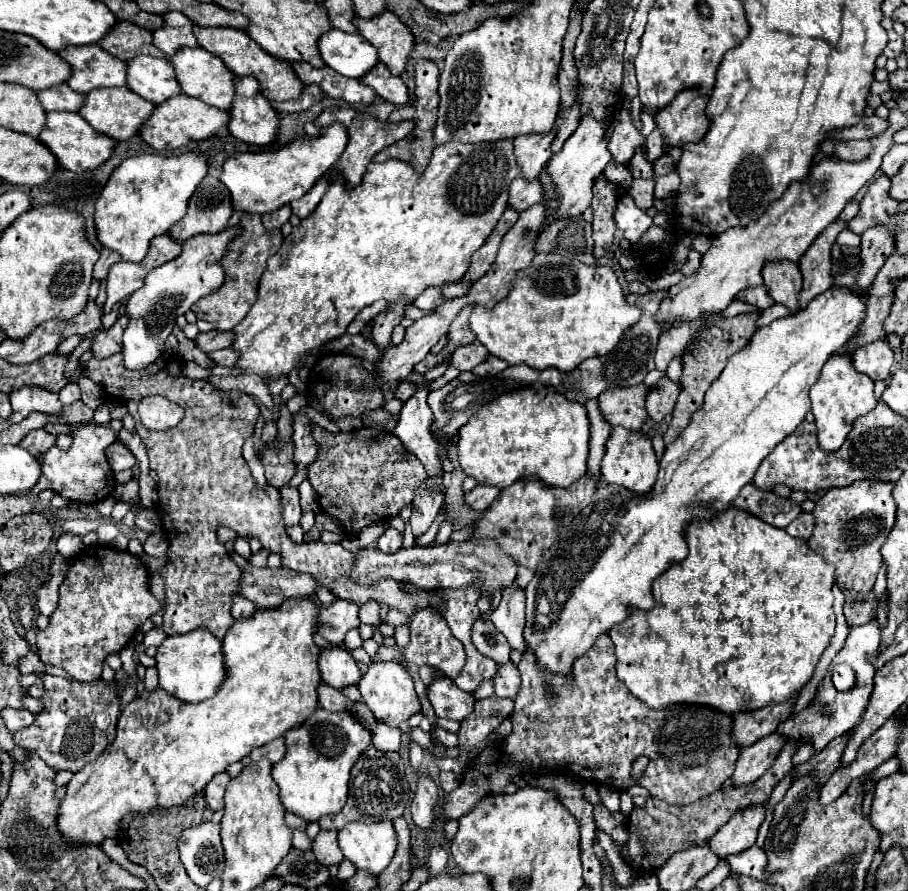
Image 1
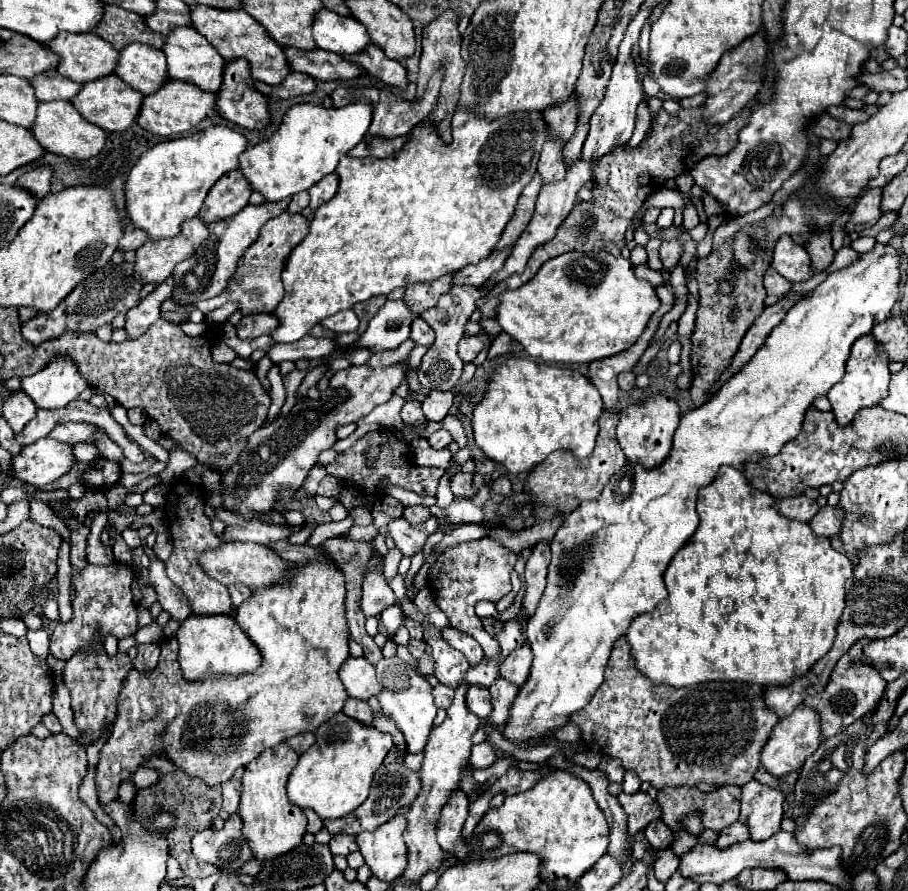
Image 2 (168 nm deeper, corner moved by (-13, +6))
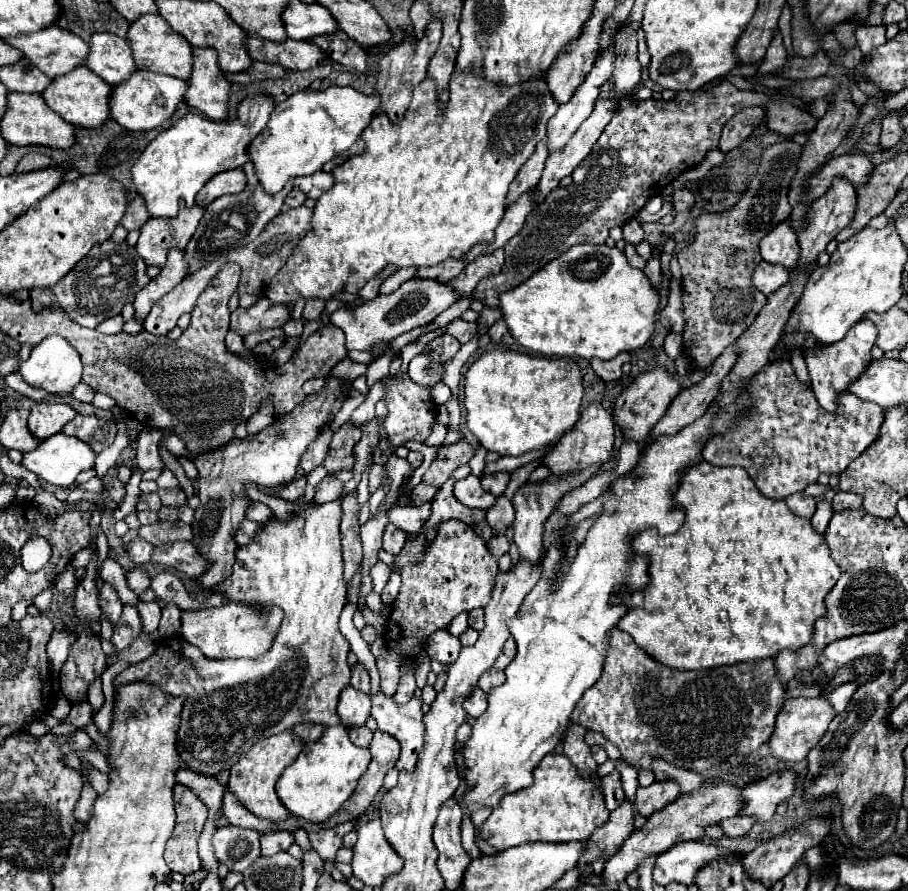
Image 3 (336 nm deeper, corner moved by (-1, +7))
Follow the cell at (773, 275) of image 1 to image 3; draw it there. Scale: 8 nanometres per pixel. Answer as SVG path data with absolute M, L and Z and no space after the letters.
M785 221L761 239L759 251L761 251L763 261L771 265L783 265L785 269L793 269L799 263L801 247L797 243L795 231Z

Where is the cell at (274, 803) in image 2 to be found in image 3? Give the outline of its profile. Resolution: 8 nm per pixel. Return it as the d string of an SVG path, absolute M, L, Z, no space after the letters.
M285 731L285 735L273 735L269 739L263 739L261 743L253 745L241 759L237 765L231 767L231 779L227 789L233 791L233 795L243 803L243 807L247 811L251 811L257 817L271 817L273 823L283 823L289 817L289 811L285 809L285 805L279 801L277 793L275 793L275 783L281 777L283 769L289 767L297 755L301 753L303 743L301 739L297 739L295 735L291 735L289 731Z

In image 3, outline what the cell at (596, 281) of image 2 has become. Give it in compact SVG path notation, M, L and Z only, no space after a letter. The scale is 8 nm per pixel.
M575 245L561 257L553 259L527 281L499 297L499 309L511 337L531 353L545 357L583 357L583 359L613 359L621 351L643 347L655 331L655 311L659 293L651 287L641 269L629 265L619 249L607 245Z

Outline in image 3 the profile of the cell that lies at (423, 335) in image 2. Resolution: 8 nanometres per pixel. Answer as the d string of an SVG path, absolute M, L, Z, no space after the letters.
M457 317L445 325L445 333L453 335L459 343L467 343L477 333L477 327L475 327L475 323L467 323L461 317Z

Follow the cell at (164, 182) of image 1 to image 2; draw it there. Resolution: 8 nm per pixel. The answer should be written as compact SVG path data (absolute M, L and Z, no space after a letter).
M215 124L191 136L159 142L147 150L129 172L125 194L131 222L147 230L151 240L177 236L177 232L181 232L181 222L197 216L211 186L223 174L239 168L239 154L247 146L249 140L225 124Z

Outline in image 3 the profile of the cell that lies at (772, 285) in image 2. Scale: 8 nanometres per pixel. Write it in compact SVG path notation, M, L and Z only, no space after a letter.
M761 261L753 271L753 285L765 295L777 291L781 285L787 283L787 279L789 279L789 271L785 271L785 267L773 267L765 261Z

